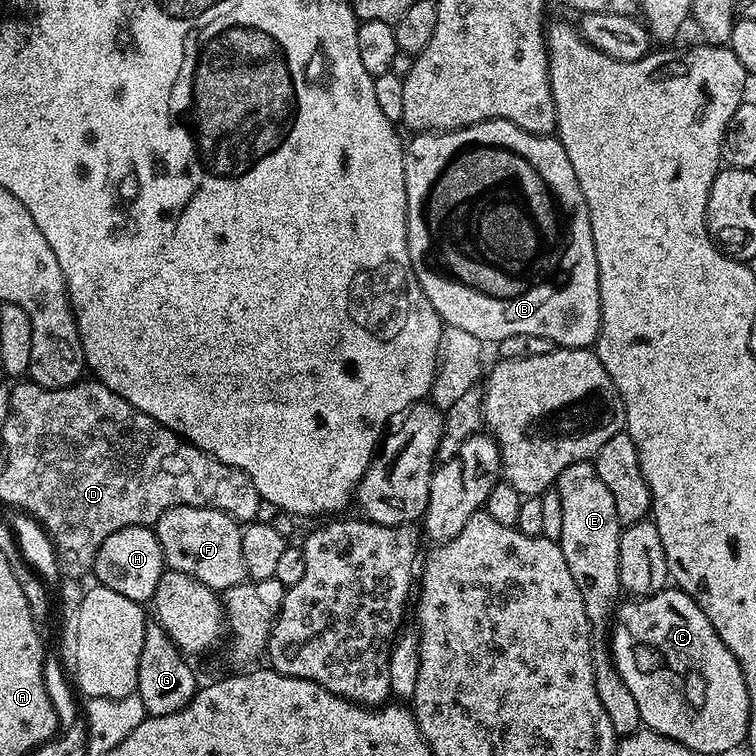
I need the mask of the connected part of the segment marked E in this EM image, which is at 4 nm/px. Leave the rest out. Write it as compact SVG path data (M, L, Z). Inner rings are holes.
M587 460L566 466L566 470L558 474L554 490L558 498L562 498L562 534L558 541L562 558L566 558L566 566L570 566L570 575L578 585L578 594L582 594L582 606L586 606L586 618L592 628L594 686L598 690L602 710L606 710L610 718L610 726L614 726L617 737L623 738L639 732L642 725L638 702L634 702L630 690L626 690L626 682L622 682L612 662L610 640L605 635L622 600L618 574L618 542L622 525L618 509L614 507L614 497L609 488L603 484L602 478L598 478L595 463Z

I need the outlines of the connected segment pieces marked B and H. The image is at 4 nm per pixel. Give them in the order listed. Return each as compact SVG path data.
M483 120L453 132L422 132L411 137L404 149L406 174L406 238L410 262L428 301L434 306L447 327L466 330L483 342L498 342L514 334L534 334L550 338L561 348L592 348L600 329L600 287L598 286L598 258L594 254L594 234L590 230L590 214L582 186L566 158L566 150L555 135L539 136L522 130L509 120Z
M139 524L114 530L98 550L92 563L95 583L102 588L118 590L125 598L141 602L151 601L154 590L158 590L158 578L166 570L162 546L151 527Z

